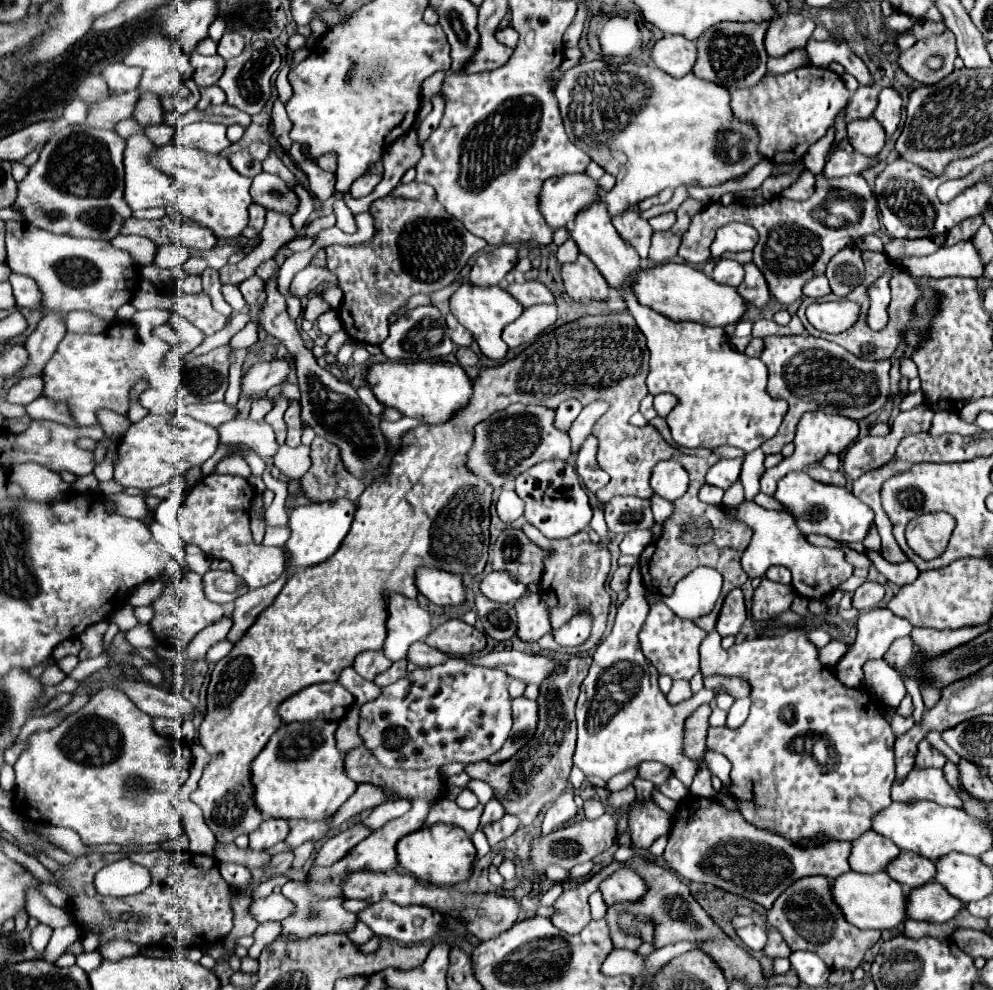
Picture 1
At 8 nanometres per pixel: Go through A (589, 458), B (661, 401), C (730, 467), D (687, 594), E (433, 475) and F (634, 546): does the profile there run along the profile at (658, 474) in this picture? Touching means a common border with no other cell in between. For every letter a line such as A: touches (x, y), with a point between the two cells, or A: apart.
A: apart
B: apart
C: apart
D: apart
E: touches (664, 460)
F: apart

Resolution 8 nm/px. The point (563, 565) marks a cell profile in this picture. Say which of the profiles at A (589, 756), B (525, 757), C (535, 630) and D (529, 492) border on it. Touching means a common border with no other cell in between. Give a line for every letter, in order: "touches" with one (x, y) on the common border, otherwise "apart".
A: touches (596, 646)
B: touches (577, 655)
C: touches (547, 609)
D: touches (552, 538)

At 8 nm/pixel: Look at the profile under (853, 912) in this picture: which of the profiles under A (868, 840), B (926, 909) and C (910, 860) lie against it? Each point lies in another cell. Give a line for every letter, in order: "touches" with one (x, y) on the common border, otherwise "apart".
A: touches (866, 873)
B: touches (904, 905)
C: touches (896, 881)

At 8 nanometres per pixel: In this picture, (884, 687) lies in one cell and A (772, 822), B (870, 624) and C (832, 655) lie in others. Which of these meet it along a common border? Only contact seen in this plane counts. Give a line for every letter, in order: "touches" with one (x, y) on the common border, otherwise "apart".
A: touches (873, 694)
B: touches (864, 664)
C: apart

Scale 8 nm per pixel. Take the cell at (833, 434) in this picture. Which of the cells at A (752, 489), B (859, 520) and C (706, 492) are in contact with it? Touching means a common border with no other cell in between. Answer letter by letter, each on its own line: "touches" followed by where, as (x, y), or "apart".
A: touches (758, 483)
B: touches (785, 475)
C: apart

